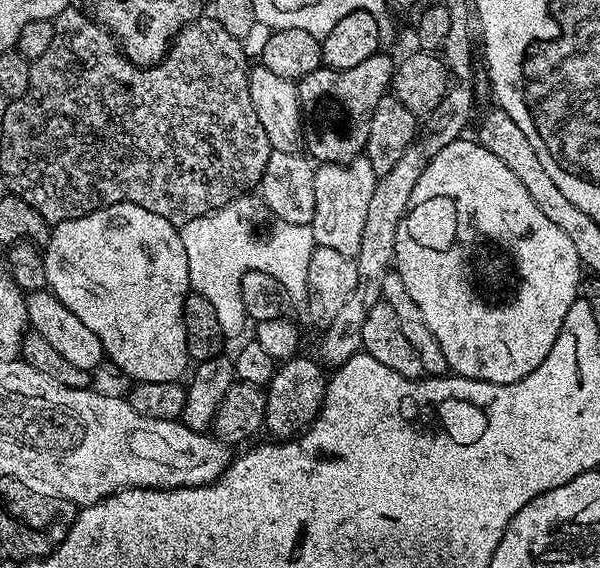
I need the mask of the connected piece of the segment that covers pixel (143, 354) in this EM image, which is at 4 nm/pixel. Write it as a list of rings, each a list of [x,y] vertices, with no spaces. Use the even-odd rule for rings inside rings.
[[[113,204],[53,225],[44,255],[49,291],[60,298],[96,338],[100,338],[105,359],[111,360],[130,382],[143,384],[183,379],[188,357],[182,307],[191,286],[182,233],[172,222],[160,218],[160,214],[152,214],[152,210],[144,210],[144,206]]]

